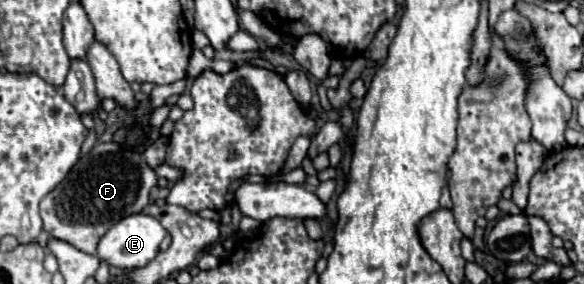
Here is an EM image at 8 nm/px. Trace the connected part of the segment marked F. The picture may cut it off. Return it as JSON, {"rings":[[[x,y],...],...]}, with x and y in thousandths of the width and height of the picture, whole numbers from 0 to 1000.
{"rings":[[[164,504],[151,546],[140,546],[110,637],[68,708],[75,813],[130,877],[161,898],[171,835],[209,764],[240,750],[257,715],[257,673],[267,651],[267,609],[233,539],[199,504]]]}

